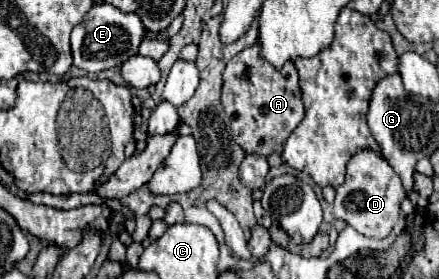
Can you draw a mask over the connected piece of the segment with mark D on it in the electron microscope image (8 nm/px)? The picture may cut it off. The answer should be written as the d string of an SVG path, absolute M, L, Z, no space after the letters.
M361 150L347 164L345 182L337 188L337 196L333 202L333 216L345 220L363 236L385 238L397 224L399 206L403 200L405 190L395 170L377 152Z

